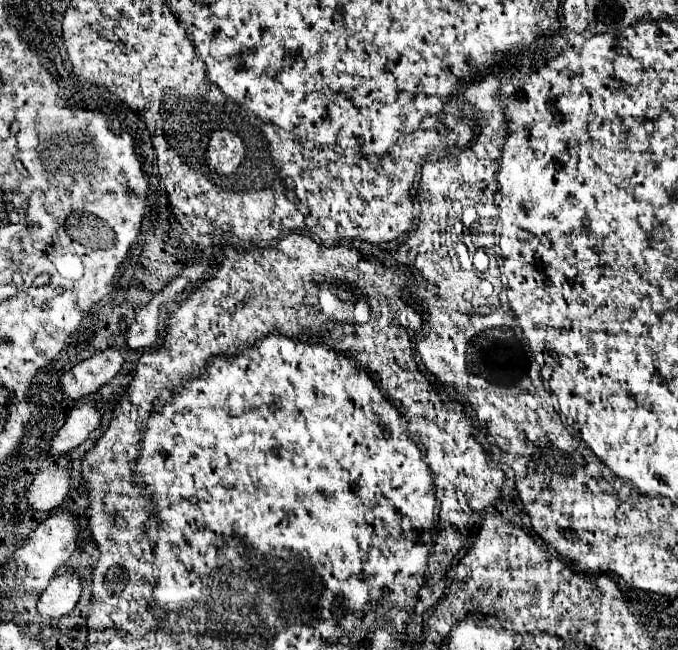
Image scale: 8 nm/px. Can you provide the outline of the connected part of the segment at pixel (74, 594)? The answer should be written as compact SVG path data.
M66 573L50 581L46 591L40 593L40 599L36 605L38 613L44 619L44 625L52 625L60 617L72 613L80 597L80 585L82 581L76 573Z

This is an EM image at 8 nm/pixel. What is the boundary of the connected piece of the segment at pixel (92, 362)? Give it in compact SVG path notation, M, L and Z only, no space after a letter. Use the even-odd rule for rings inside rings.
M106 349L74 365L60 379L60 389L70 401L80 401L106 385L122 367L124 357L118 349Z

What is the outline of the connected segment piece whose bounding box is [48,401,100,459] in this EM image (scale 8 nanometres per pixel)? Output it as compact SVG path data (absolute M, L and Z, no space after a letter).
M96 401L76 403L76 407L70 411L66 423L54 435L50 449L48 449L48 457L56 459L60 455L66 455L80 443L84 443L88 439L88 435L98 427L98 423L100 423L100 411L96 407Z

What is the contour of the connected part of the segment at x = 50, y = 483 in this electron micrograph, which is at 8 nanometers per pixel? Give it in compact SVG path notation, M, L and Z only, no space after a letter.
M52 467L44 473L32 477L32 483L26 489L26 501L32 511L48 513L56 509L70 489L70 473L64 467Z

